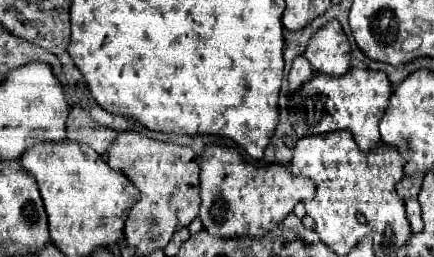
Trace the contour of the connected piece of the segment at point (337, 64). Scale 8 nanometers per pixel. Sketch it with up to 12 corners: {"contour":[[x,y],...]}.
{"contour":[[332,20],[312,36],[304,56],[314,72],[344,76],[352,50]]}

